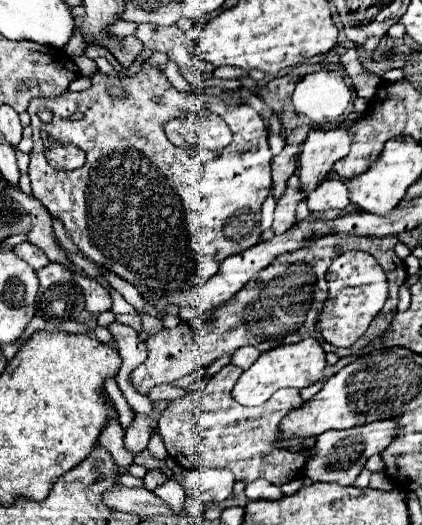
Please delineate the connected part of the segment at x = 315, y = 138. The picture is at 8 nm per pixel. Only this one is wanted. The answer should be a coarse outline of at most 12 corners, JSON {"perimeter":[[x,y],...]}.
{"perimeter":[[311,130],[299,156],[307,196],[349,154],[351,132]]}

